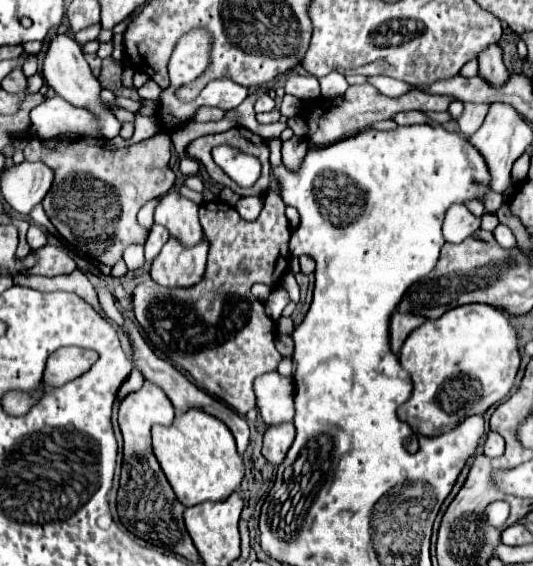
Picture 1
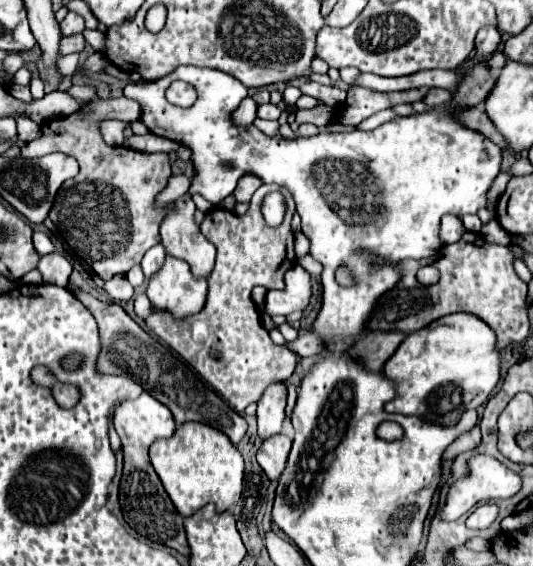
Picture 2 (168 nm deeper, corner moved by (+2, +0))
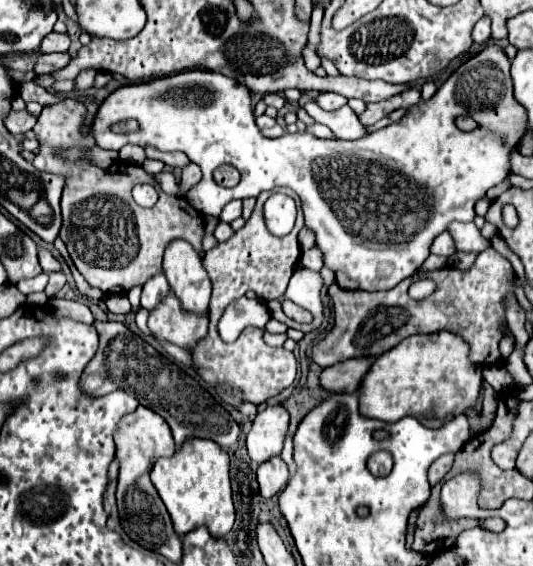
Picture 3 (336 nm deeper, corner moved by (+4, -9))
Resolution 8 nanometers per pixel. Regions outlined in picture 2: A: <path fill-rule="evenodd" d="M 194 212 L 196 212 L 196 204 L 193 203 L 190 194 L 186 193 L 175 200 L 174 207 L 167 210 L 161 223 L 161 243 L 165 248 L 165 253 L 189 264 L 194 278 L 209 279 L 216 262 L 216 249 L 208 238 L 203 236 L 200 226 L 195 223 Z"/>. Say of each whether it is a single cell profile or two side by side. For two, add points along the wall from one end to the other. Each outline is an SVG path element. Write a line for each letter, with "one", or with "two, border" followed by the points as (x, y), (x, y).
A: one

